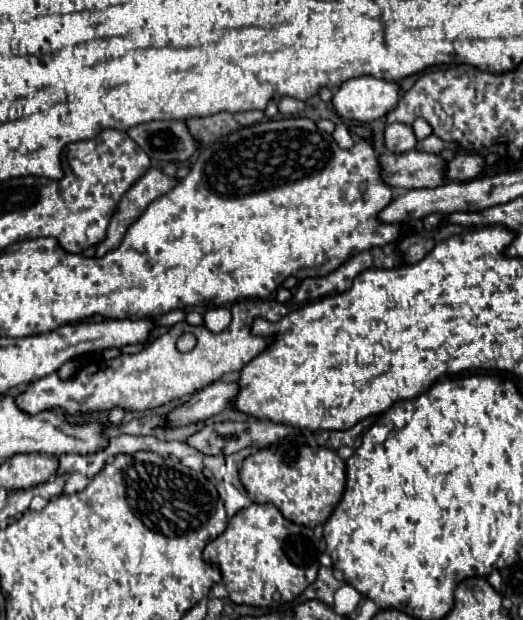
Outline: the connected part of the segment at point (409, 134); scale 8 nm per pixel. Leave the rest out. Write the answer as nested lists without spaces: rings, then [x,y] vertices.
[[[389,123],[385,127],[383,139],[385,139],[385,149],[391,151],[391,153],[411,151],[417,143],[413,129],[409,125],[401,125],[401,123]]]

